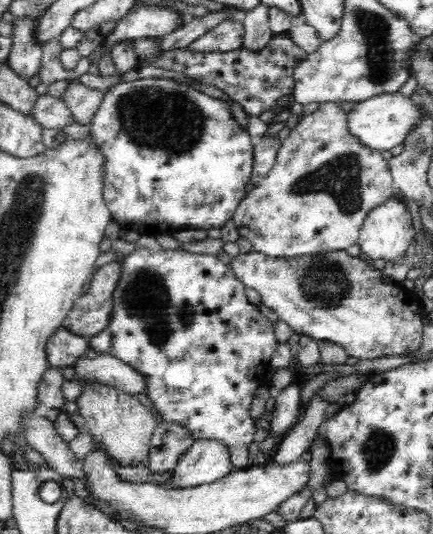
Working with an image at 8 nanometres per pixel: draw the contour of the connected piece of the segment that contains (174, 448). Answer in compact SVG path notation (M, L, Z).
M175 422L157 423L148 454L148 467L156 474L172 470L195 440L187 428Z

